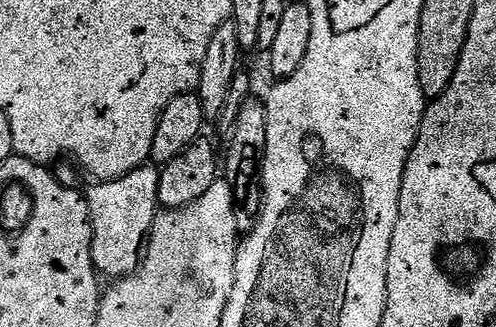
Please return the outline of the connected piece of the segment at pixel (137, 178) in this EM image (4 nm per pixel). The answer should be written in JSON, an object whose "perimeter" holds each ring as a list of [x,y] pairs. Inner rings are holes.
{"perimeter":[[[146,164],[118,179],[95,182],[89,190],[86,189],[94,226],[91,253],[96,269],[104,277],[126,276],[139,263],[147,235],[159,213],[159,186],[160,169]]]}

